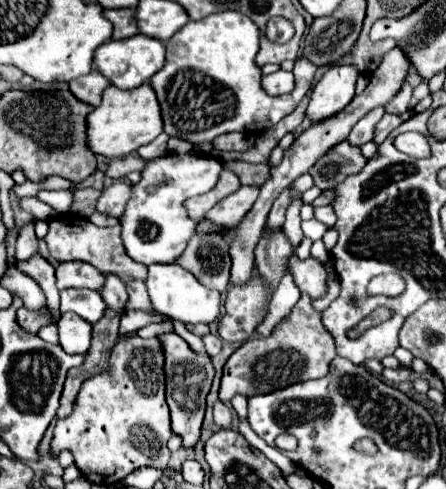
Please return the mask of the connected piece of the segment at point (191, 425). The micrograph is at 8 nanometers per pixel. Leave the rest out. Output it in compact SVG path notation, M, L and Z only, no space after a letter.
M162 334L160 340L164 340L164 352L166 352L166 402L170 406L170 420L172 420L172 432L182 438L182 446L186 450L192 450L196 442L200 440L202 432L202 420L206 410L206 396L212 386L214 378L214 366L208 356L196 354L178 334Z

